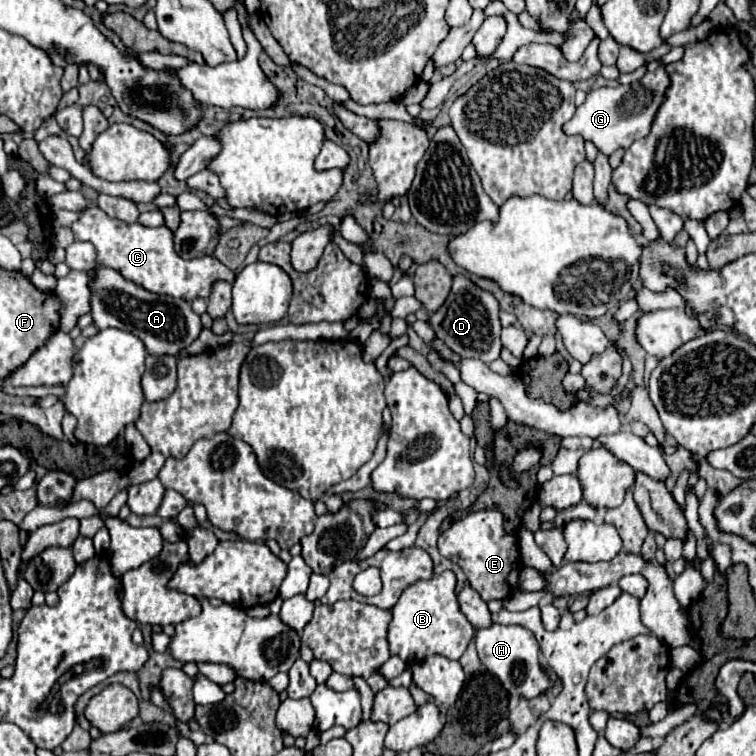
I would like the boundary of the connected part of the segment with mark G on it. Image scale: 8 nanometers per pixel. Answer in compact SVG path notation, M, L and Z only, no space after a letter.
M658 67L656 71L648 71L640 81L632 85L592 89L584 105L580 105L576 115L564 125L564 131L568 135L582 135L586 141L592 141L602 153L612 155L618 147L630 147L636 139L642 139L650 133L654 113L658 113L658 105L662 105L668 85L670 77L666 69Z

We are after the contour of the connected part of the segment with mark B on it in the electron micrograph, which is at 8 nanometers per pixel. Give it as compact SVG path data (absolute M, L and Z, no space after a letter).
M442 571L432 579L412 583L392 607L392 623L388 627L390 653L398 655L408 665L424 661L432 655L460 659L472 637L474 627L460 611L456 599L456 575L452 571Z

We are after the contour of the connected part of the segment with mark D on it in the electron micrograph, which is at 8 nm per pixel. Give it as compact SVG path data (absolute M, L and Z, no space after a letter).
M456 275L450 295L444 305L430 317L428 325L436 331L436 335L454 351L468 351L470 357L480 359L484 363L492 363L500 357L500 307L492 293L474 285L468 277Z

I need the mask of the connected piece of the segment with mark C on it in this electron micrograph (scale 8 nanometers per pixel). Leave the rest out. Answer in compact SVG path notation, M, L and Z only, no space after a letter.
M90 205L84 215L72 225L76 241L88 241L96 247L98 263L112 267L122 273L126 279L142 285L152 293L162 293L170 297L180 297L192 301L196 297L208 297L212 283L216 279L234 281L234 273L226 269L216 257L206 255L200 259L182 259L174 253L172 233L166 225L162 227L144 227L140 223L124 223L120 219L108 217L100 207Z

